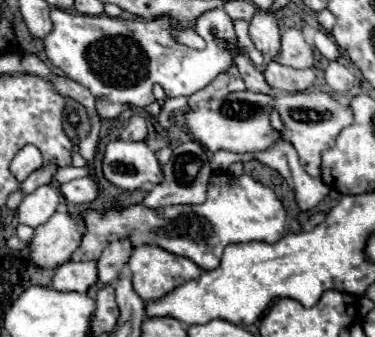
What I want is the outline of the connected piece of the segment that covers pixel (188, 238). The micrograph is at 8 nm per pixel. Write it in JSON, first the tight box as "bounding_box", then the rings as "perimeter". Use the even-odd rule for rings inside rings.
{"bounding_box":[72,173,286,269],"perimeter":[[[214,173],[208,185],[208,197],[202,205],[172,205],[160,211],[146,209],[144,205],[134,205],[128,209],[118,207],[108,213],[88,211],[84,215],[84,221],[86,233],[80,249],[74,251],[72,261],[98,259],[110,241],[130,237],[132,245],[156,243],[158,247],[174,255],[184,255],[192,259],[202,269],[216,269],[222,257],[222,249],[228,243],[276,243],[278,239],[282,239],[286,225],[286,209],[276,197],[276,193],[252,175],[234,177],[226,173]]]}

